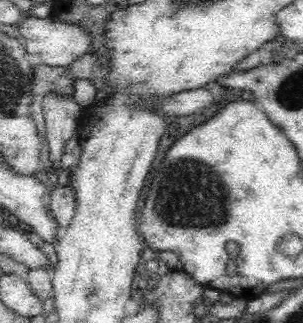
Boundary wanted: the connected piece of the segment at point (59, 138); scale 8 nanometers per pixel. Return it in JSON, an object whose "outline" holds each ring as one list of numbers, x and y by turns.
{"outline":[[46,95,39,98,43,107,45,119,44,144,48,147,48,161,50,169,56,169,55,173,60,174,62,169,62,153,67,141,77,135,76,118,81,106,72,96,54,97]]}

